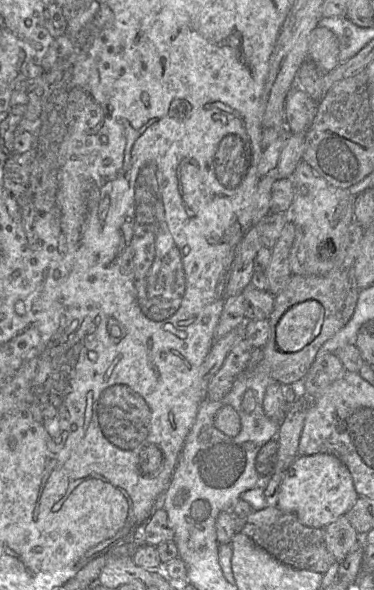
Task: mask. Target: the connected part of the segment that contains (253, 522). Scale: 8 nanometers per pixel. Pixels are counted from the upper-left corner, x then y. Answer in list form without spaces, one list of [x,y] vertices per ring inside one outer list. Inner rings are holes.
[[[267,506],[261,510],[253,511],[245,517],[238,517],[234,514],[233,516],[235,533],[241,532],[247,535],[283,564],[295,569],[306,569],[324,574],[336,562],[328,550],[324,528],[305,526],[295,515],[284,512],[277,506]]]

